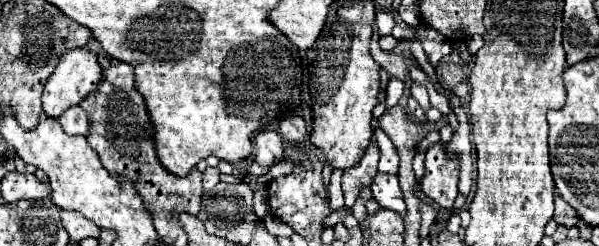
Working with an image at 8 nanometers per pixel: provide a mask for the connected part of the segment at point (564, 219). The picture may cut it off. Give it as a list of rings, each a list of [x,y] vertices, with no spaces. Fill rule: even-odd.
[[[556,196],[556,200],[554,200],[554,220],[558,224],[566,226],[566,228],[572,228],[572,226],[580,224],[580,218],[578,218],[576,210],[570,204],[566,204],[560,196]]]

